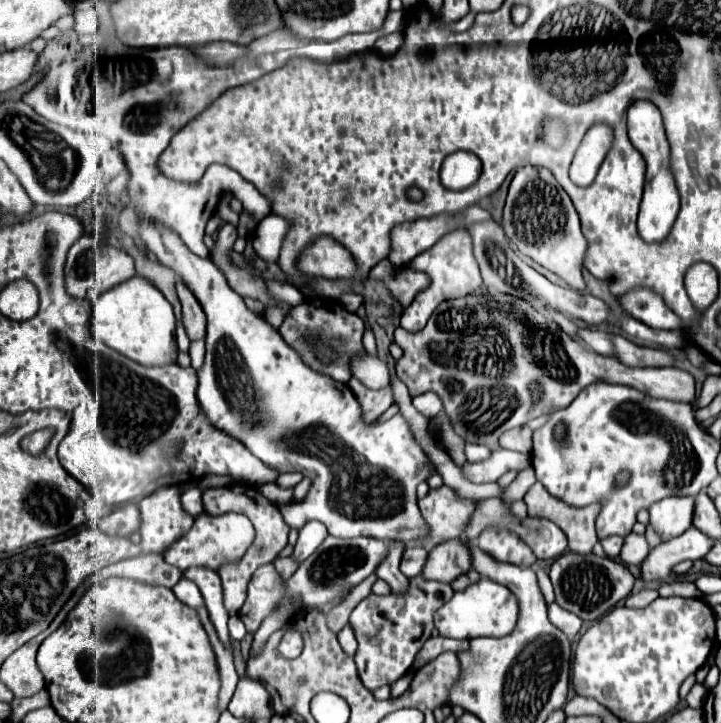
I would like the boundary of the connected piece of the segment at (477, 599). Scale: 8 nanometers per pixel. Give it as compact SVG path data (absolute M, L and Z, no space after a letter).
M481 578L477 584L469 586L463 592L455 592L453 598L441 606L435 614L435 628L445 638L455 640L471 640L477 636L507 636L513 632L517 624L517 598L505 586Z

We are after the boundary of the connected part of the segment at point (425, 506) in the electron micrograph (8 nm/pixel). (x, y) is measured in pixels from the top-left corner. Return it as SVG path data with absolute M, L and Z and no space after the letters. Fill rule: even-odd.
M441 486L437 490L429 490L425 498L419 500L421 514L431 528L429 548L457 538L463 534L475 502L459 498L449 486Z

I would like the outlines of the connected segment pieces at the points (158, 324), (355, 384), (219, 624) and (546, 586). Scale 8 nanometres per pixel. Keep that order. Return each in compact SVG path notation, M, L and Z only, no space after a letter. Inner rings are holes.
M133 276L101 294L97 304L93 304L91 334L129 360L141 362L141 366L167 366L177 362L179 350L175 342L173 308L167 298L141 276Z
M351 378L347 384L351 386L357 402L361 404L363 422L375 422L393 404L393 394L391 394L389 386L383 390L369 390L357 378Z
M189 568L183 572L183 576L191 582L195 582L197 588L201 590L201 594L205 598L205 606L209 610L209 616L217 628L217 634L229 648L229 632L227 632L229 616L223 606L223 588L221 588L219 574L209 568Z
M540 569L537 571L537 578L540 590L545 598L546 603L553 603L555 601L555 593L549 576L544 570Z

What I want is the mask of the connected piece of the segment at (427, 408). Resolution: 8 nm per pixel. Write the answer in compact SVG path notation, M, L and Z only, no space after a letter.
M425 392L413 398L413 406L417 408L417 412L421 412L425 418L435 418L437 412L443 410L443 404L439 400L439 396L435 392Z

